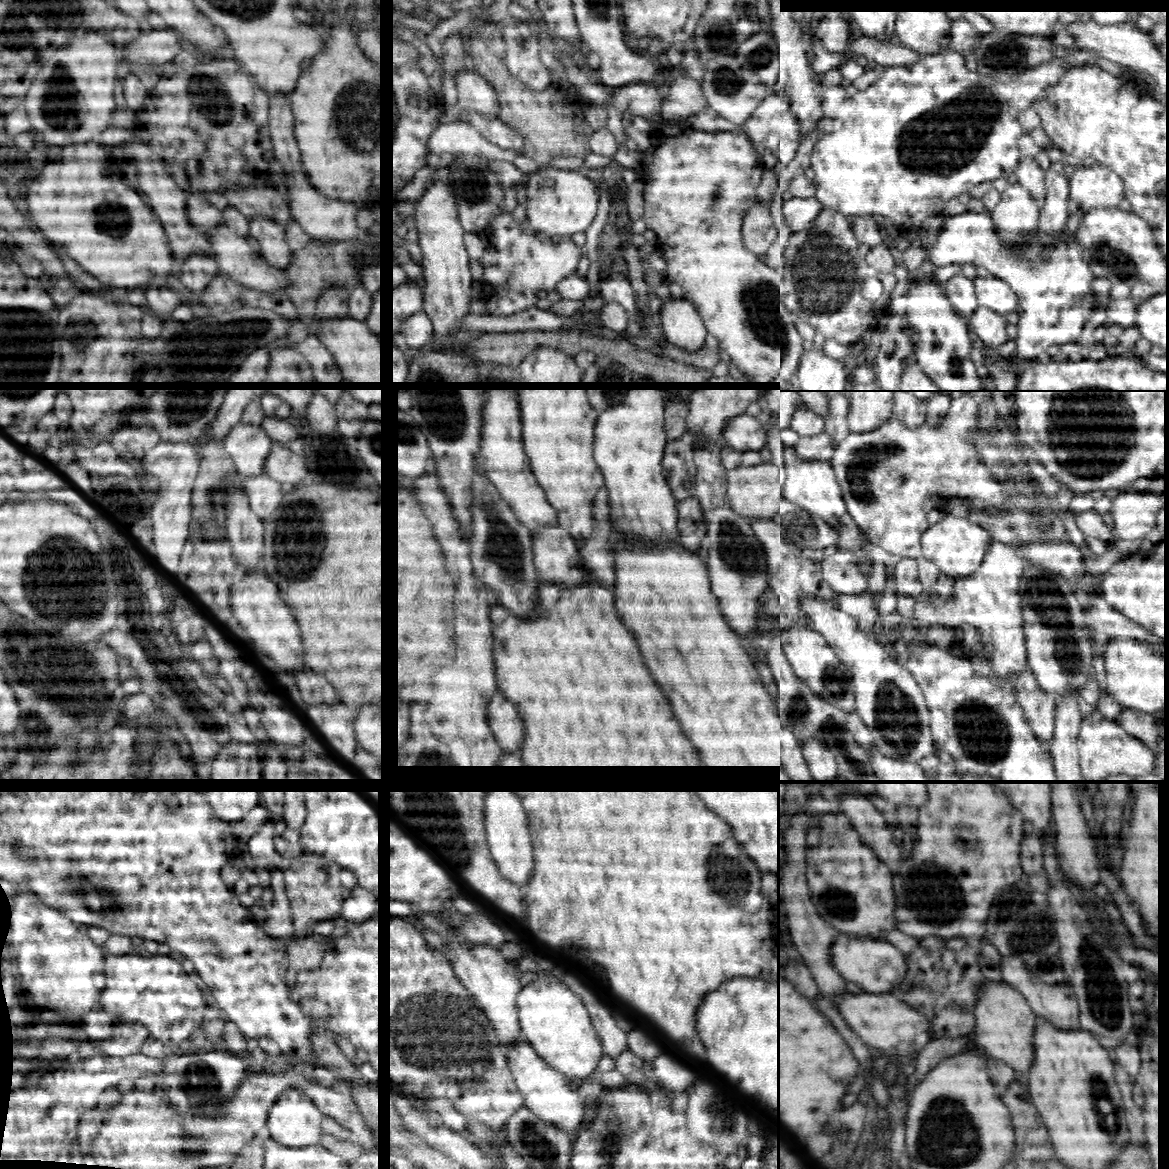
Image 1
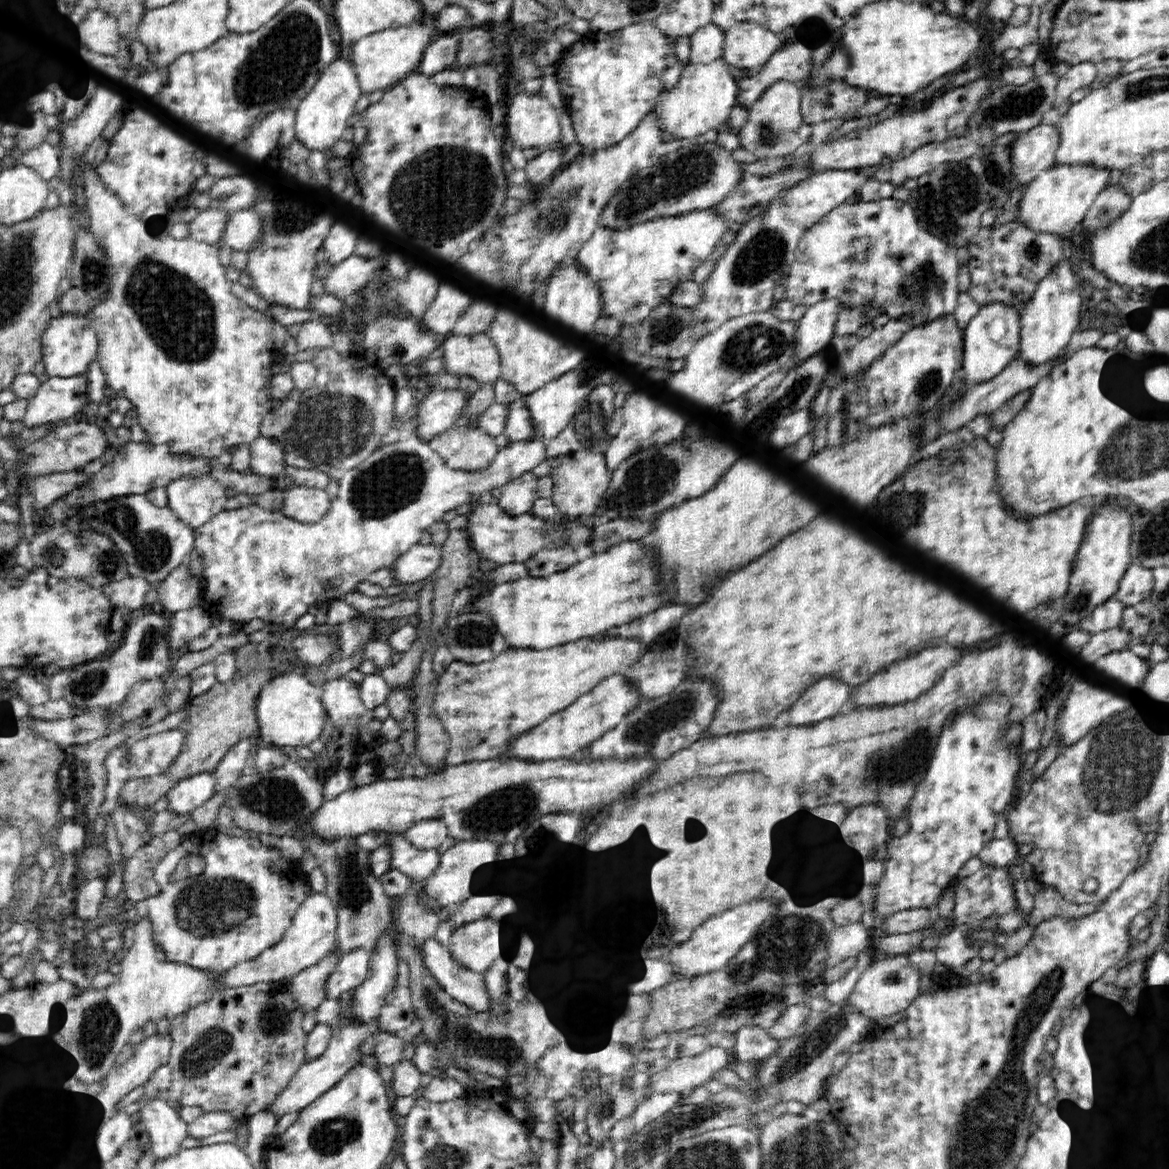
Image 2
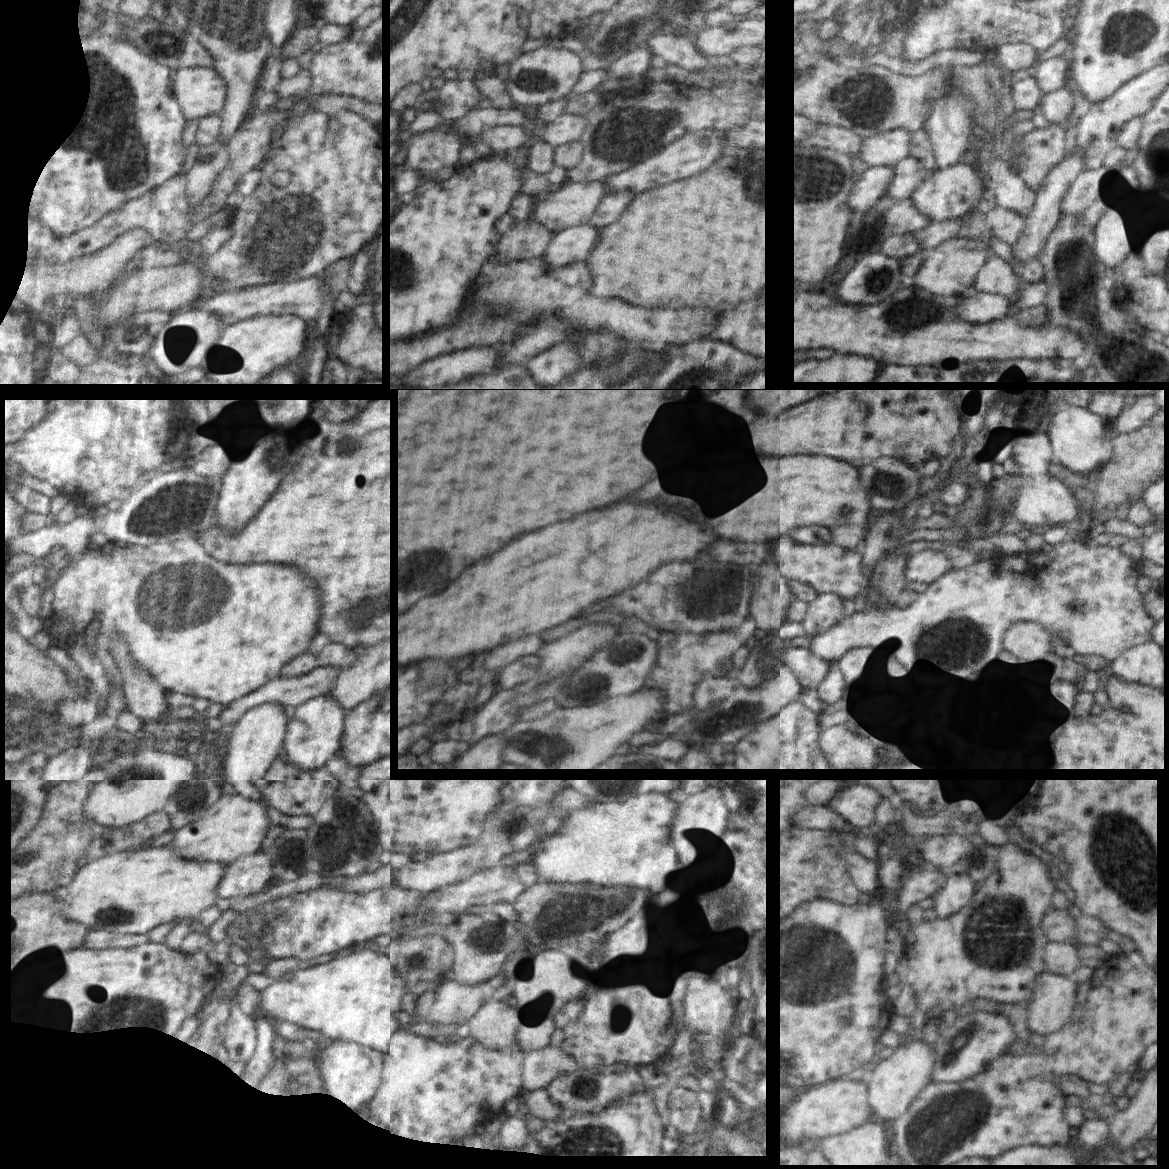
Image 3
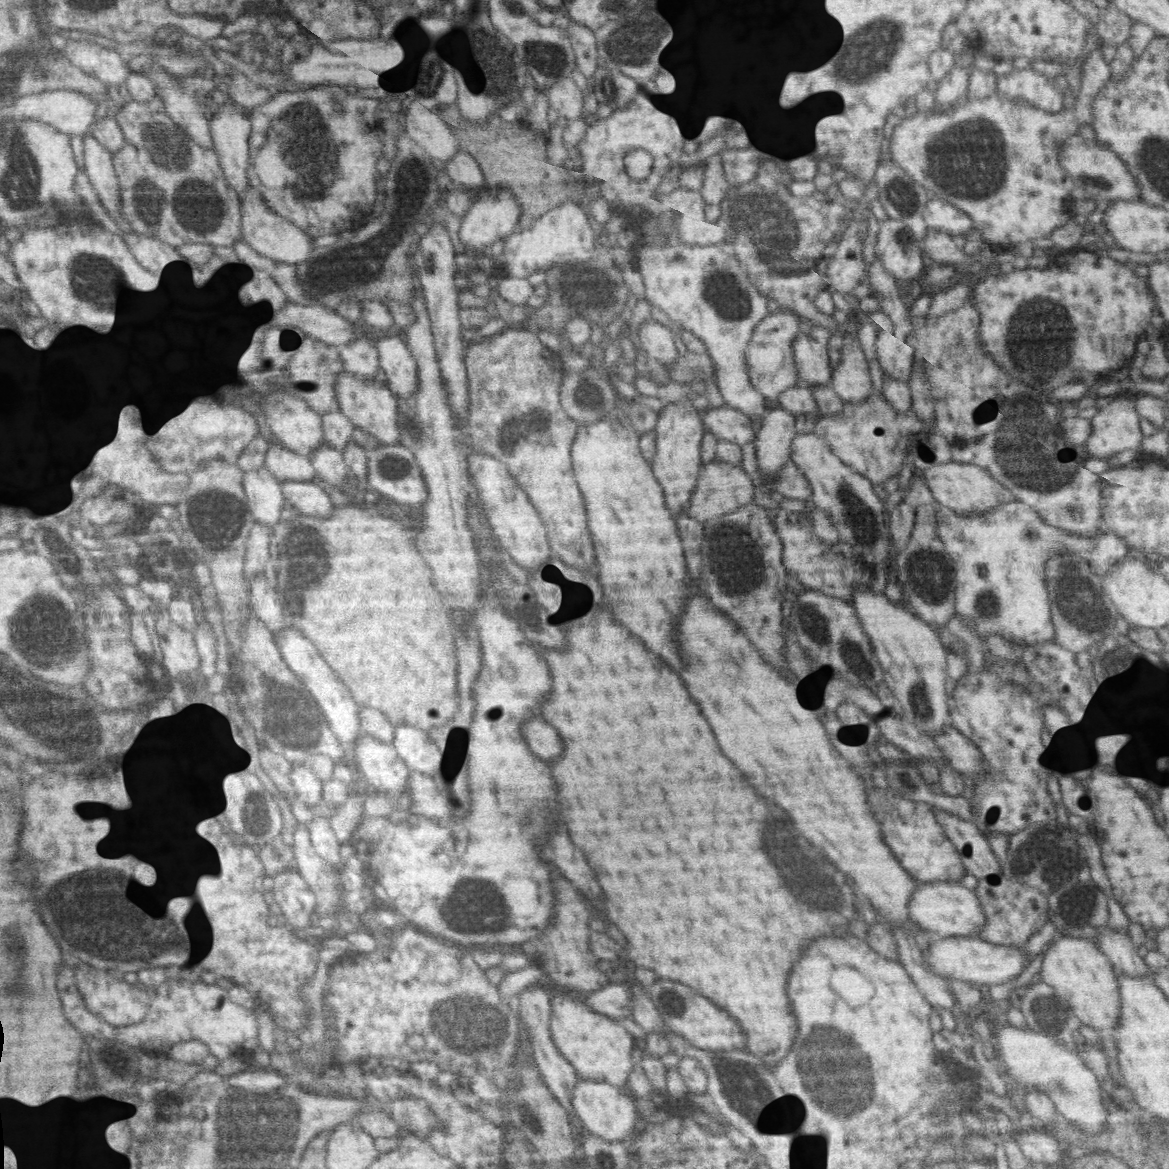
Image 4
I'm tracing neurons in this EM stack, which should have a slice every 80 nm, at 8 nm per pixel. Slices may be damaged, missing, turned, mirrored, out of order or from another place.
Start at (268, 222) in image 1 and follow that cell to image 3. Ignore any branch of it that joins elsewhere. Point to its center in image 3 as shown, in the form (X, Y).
(1088, 185)

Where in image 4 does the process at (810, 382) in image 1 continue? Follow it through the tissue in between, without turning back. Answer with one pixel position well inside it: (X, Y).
(813, 363)

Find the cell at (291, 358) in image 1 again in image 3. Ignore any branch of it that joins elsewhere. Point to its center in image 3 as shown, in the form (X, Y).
(955, 193)

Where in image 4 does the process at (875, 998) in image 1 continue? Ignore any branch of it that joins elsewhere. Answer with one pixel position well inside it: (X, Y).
(972, 960)

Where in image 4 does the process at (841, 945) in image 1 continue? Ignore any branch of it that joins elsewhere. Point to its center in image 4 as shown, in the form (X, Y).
(950, 910)

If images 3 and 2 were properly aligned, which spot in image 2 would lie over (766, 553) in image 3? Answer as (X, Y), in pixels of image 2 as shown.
(603, 530)

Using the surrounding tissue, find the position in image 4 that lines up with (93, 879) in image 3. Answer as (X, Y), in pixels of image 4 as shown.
(1149, 1091)

